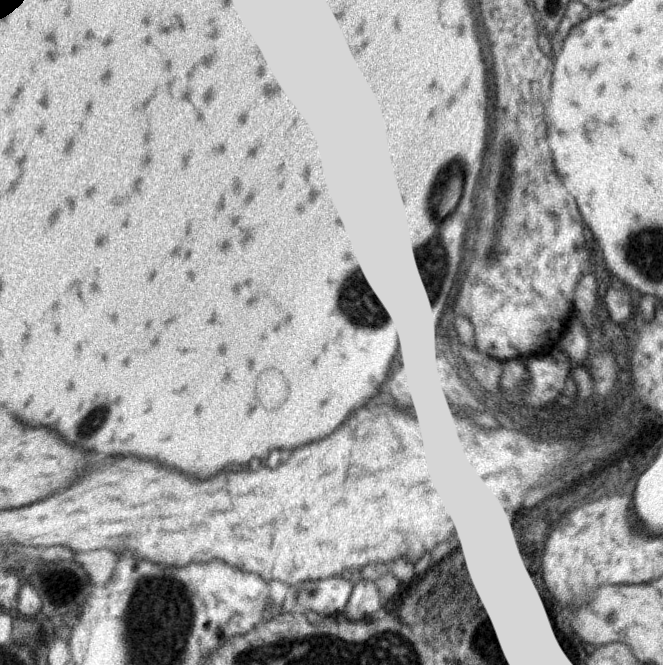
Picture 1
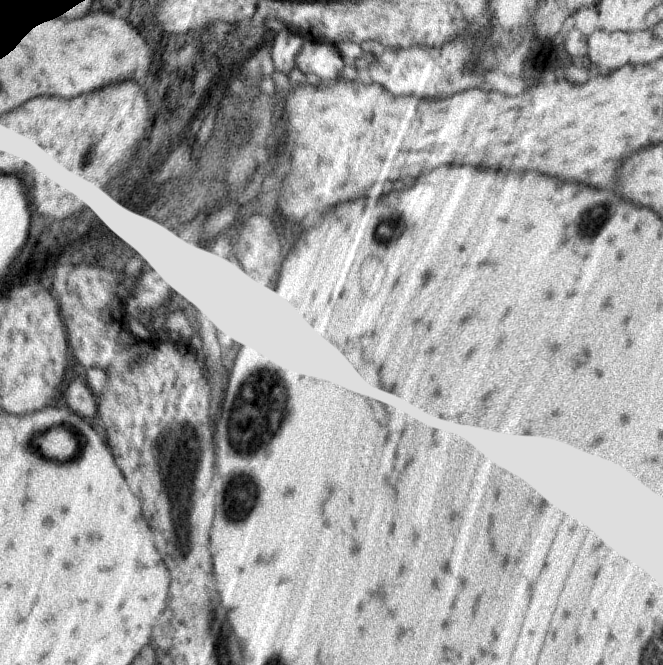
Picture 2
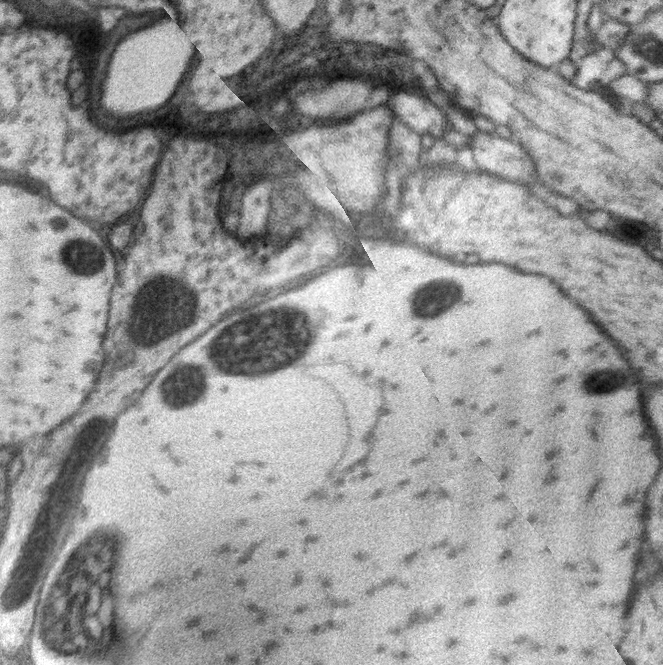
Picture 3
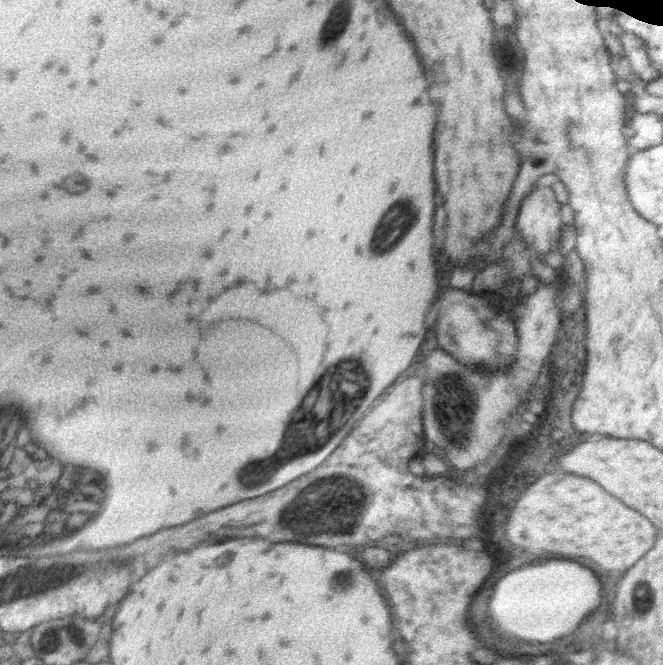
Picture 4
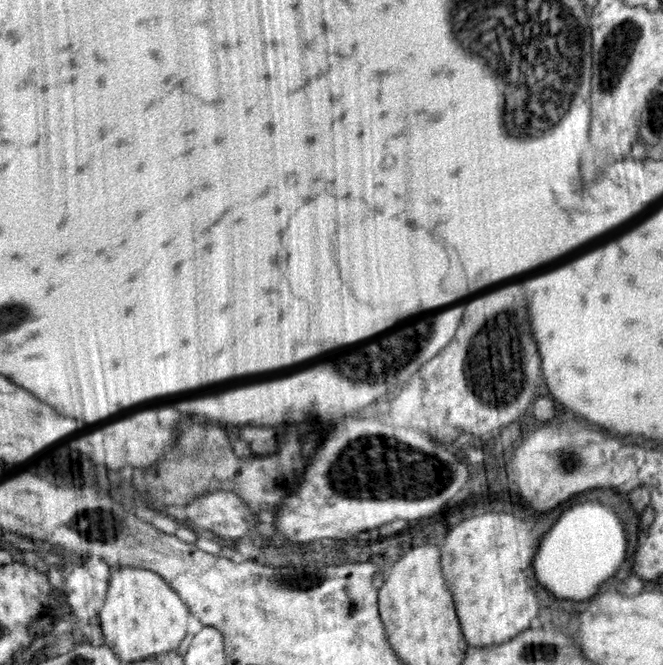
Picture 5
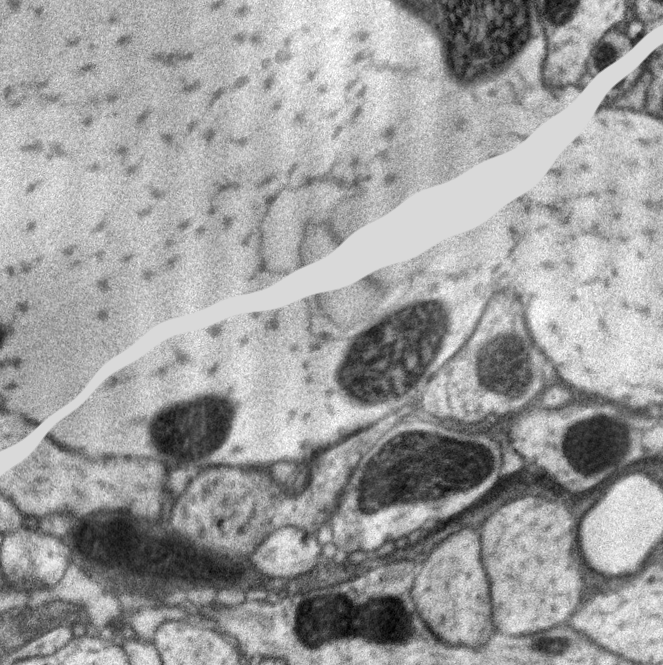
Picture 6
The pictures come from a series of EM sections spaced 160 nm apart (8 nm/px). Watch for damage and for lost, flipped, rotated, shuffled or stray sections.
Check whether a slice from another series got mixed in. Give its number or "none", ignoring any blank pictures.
none

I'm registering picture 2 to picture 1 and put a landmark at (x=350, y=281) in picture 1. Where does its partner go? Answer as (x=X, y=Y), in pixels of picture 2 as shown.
(x=271, y=432)

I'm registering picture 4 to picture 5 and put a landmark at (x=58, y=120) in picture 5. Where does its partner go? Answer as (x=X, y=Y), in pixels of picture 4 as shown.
(x=137, y=45)

